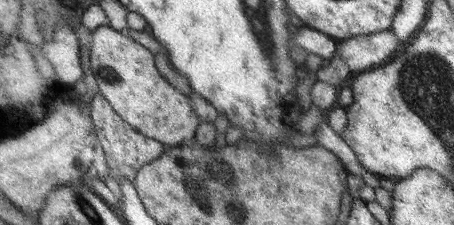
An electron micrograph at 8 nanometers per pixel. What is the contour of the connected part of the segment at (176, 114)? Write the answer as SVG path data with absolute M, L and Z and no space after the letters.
M108 25L93 31L92 41L91 71L99 93L110 100L111 107L135 130L159 140L166 148L191 142L201 120L193 105L189 105L189 98L159 75L153 52Z

